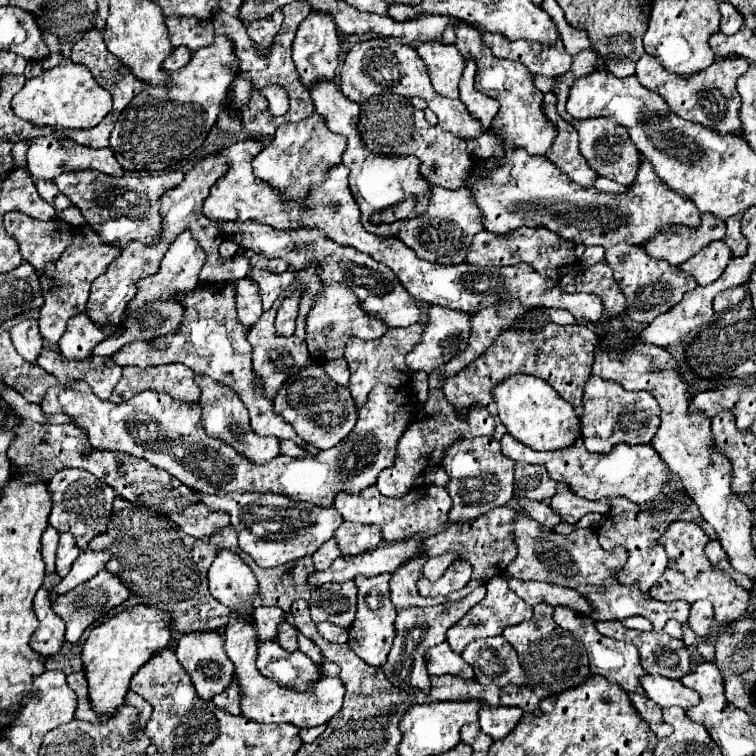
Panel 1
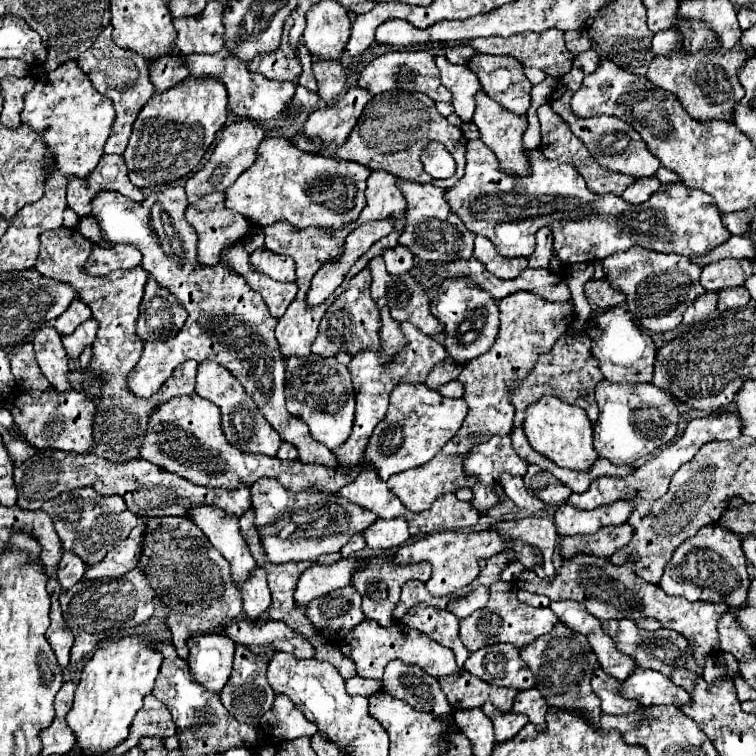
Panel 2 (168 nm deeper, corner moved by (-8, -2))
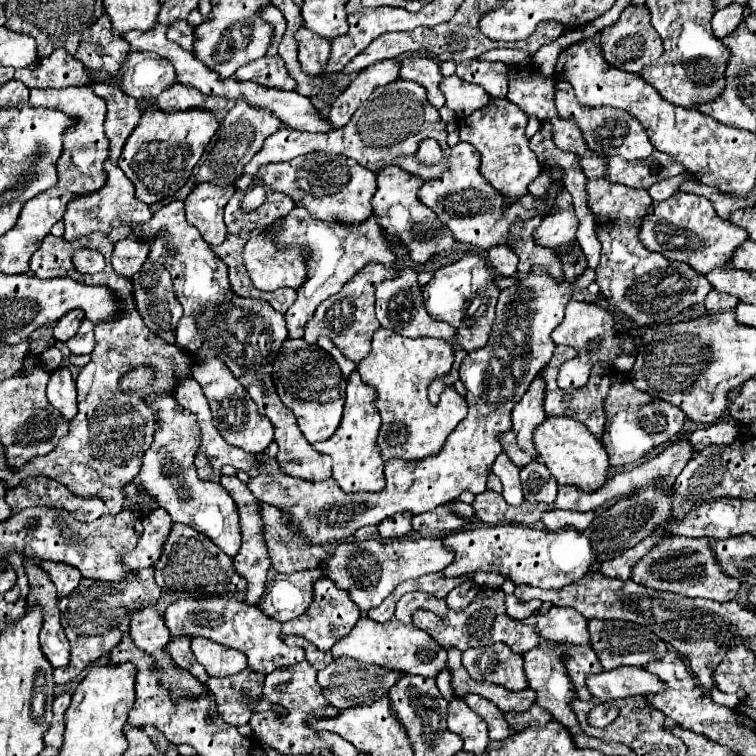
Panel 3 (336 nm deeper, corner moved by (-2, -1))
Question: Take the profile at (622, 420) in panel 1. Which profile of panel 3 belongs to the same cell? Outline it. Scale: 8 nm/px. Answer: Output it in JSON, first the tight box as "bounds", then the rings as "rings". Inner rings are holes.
{"bounds":[602,375,686,467],"rings":[[[614,375],[608,399],[606,399],[606,433],[602,443],[608,451],[612,467],[628,467],[648,457],[656,447],[668,443],[684,427],[686,415],[682,409],[654,399],[644,391],[638,391],[626,377]]]}

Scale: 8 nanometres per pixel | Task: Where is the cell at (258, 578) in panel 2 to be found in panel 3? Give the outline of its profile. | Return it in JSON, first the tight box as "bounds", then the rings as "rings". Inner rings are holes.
{"bounds":[220,475,270,605],"rings":[[[222,475],[220,479],[222,487],[232,495],[236,507],[238,507],[238,513],[240,513],[240,533],[242,533],[242,545],[240,545],[240,551],[238,555],[234,557],[234,567],[238,569],[238,573],[248,581],[248,591],[246,591],[246,603],[248,605],[256,605],[264,593],[264,587],[266,587],[266,579],[268,579],[268,569],[270,569],[270,555],[268,555],[268,549],[266,549],[266,541],[264,541],[264,521],[262,521],[262,503],[256,501],[256,497],[252,495],[252,491],[248,489],[246,483],[242,483],[236,475],[232,477],[226,477]]]}

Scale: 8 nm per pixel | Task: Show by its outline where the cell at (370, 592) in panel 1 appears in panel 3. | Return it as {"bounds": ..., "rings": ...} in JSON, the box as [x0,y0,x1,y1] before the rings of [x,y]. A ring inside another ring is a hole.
{"bounds":[324,537,454,611],"rings":[[[400,537],[392,541],[366,539],[366,541],[344,541],[336,545],[330,559],[324,563],[326,577],[350,593],[352,601],[362,609],[370,611],[378,607],[400,581],[416,579],[426,573],[438,573],[454,561],[454,551],[446,549],[438,537]]]}

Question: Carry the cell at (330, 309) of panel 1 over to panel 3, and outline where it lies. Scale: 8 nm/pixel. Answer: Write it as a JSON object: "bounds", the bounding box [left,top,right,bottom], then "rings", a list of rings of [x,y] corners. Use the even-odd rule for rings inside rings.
{"bounds":[304,263,400,363],"rings":[[[370,263],[364,269],[360,269],[358,277],[354,277],[354,281],[346,283],[346,289],[334,293],[334,297],[328,297],[326,301],[322,301],[322,305],[316,309],[314,317],[306,325],[304,339],[308,343],[316,343],[316,339],[320,335],[328,335],[334,341],[334,345],[344,353],[344,357],[348,357],[356,363],[362,361],[362,357],[366,357],[370,353],[370,341],[372,341],[374,331],[380,327],[376,313],[374,313],[376,285],[386,279],[398,277],[398,273],[400,273],[398,267],[384,267],[382,263]]]}

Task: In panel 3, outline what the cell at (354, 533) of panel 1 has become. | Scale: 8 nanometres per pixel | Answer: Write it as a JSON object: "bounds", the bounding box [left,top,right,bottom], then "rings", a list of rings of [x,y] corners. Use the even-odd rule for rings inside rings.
{"bounds":[380,513,412,539],"rings":[[[396,513],[382,521],[380,525],[380,537],[382,539],[398,539],[412,533],[412,513]]]}

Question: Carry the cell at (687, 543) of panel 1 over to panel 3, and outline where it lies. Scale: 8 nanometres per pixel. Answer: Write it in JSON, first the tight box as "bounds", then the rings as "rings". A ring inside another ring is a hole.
{"bounds":[632,537,740,603],"rings":[[[666,537],[652,551],[638,561],[632,569],[632,581],[638,585],[656,589],[656,591],[670,591],[680,593],[686,597],[704,597],[718,603],[726,603],[736,597],[740,585],[738,581],[730,581],[730,577],[722,577],[722,569],[714,565],[714,553],[706,549],[706,541],[710,539],[690,539],[690,537]]]}

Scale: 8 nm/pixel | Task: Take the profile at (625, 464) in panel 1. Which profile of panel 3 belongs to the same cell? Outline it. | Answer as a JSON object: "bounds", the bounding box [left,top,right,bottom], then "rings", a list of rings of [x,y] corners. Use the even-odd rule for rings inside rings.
{"bounds":[512,373,546,453],"rings":[[[538,373],[538,377],[532,381],[530,389],[524,393],[522,401],[512,411],[514,433],[518,437],[518,445],[522,445],[522,449],[526,449],[526,453],[534,453],[532,433],[540,425],[540,421],[546,419],[544,389],[546,389],[546,383],[542,379],[542,373]]]}

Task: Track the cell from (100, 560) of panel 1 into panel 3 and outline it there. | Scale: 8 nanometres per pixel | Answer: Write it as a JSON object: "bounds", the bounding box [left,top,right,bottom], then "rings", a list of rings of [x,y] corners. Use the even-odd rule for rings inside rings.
{"bounds":[124,509,172,571],"rings":[[[154,509],[154,513],[150,513],[150,521],[142,523],[144,523],[142,539],[138,541],[136,549],[124,557],[126,565],[134,571],[142,567],[154,567],[154,563],[162,555],[162,547],[172,527],[172,519],[164,509]]]}

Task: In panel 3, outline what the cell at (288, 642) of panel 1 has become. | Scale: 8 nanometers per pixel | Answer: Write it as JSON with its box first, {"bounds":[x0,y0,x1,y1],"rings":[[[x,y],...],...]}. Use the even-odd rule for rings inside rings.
{"bounds":[164,597,304,673],"rings":[[[204,597],[204,599],[178,599],[168,605],[164,613],[164,623],[170,629],[172,637],[206,637],[210,641],[234,647],[248,657],[248,669],[256,673],[272,673],[278,667],[296,665],[304,659],[300,647],[288,647],[280,639],[280,623],[266,617],[258,607],[246,605],[236,597]]]}

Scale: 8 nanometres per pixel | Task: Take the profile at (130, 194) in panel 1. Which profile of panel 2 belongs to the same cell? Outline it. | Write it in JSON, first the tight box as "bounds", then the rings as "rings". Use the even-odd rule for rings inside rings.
{"bounds":[92,184,338,468],"rings":[[[164,184],[162,188],[152,188],[146,192],[142,202],[134,202],[130,198],[124,198],[122,194],[116,192],[108,192],[102,190],[92,198],[92,216],[98,220],[98,226],[102,230],[102,238],[108,244],[132,244],[142,252],[142,268],[150,272],[150,276],[164,286],[166,290],[170,290],[178,302],[186,308],[188,312],[188,320],[184,322],[182,330],[174,336],[174,340],[164,340],[164,342],[146,342],[142,356],[134,368],[134,372],[128,376],[128,388],[132,390],[132,394],[140,396],[140,398],[148,398],[152,396],[168,376],[172,376],[174,368],[186,360],[196,360],[198,364],[202,362],[216,362],[220,366],[224,366],[226,370],[230,370],[230,374],[244,386],[244,390],[248,392],[248,396],[256,402],[258,410],[262,412],[262,416],[270,422],[270,426],[280,434],[280,438],[284,442],[292,442],[300,456],[298,460],[306,462],[306,464],[322,464],[328,468],[338,466],[338,460],[334,456],[334,452],[330,448],[326,448],[324,444],[316,442],[310,432],[308,426],[304,422],[300,422],[300,418],[292,416],[286,410],[286,398],[284,398],[284,370],[286,370],[286,362],[284,358],[280,358],[278,346],[276,346],[276,338],[274,338],[274,328],[278,318],[270,316],[262,296],[252,290],[244,278],[240,278],[240,274],[224,270],[220,264],[206,268],[206,266],[196,266],[196,232],[192,230],[192,226],[186,222],[184,218],[184,210],[186,210],[188,202],[186,202],[186,190],[180,184]]]}

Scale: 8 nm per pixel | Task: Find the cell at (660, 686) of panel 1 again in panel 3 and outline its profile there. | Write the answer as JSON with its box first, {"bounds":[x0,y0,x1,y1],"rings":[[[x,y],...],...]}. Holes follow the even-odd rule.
{"bounds":[586,669,666,701],"rings":[[[612,669],[586,677],[586,687],[592,697],[600,701],[630,697],[630,695],[648,695],[660,693],[666,687],[658,677],[650,675],[646,669]]]}

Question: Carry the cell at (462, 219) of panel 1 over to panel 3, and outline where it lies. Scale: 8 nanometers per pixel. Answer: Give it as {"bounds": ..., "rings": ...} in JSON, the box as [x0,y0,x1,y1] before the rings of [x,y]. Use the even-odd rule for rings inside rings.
{"bounds":[372,165,456,263],"rings":[[[388,165],[378,173],[378,189],[372,197],[372,209],[374,209],[376,223],[382,227],[382,231],[386,235],[398,237],[404,243],[404,247],[410,251],[412,261],[426,263],[434,253],[452,249],[456,241],[450,229],[446,229],[442,221],[438,221],[436,213],[418,201],[416,193],[420,187],[422,187],[420,177],[406,173],[396,165]]]}

